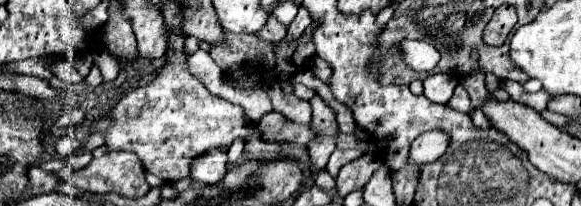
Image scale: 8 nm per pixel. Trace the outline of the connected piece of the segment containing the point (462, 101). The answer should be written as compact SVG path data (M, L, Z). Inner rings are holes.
M458 85L458 87L456 87L456 91L454 91L452 99L448 101L448 107L458 109L458 111L464 111L464 113L468 113L468 111L470 111L470 97L468 97L468 93L466 93L466 89L464 89L462 85Z

